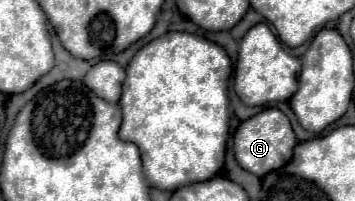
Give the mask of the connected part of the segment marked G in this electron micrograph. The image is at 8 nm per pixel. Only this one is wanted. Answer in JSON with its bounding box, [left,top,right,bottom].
[234,108,296,178]

